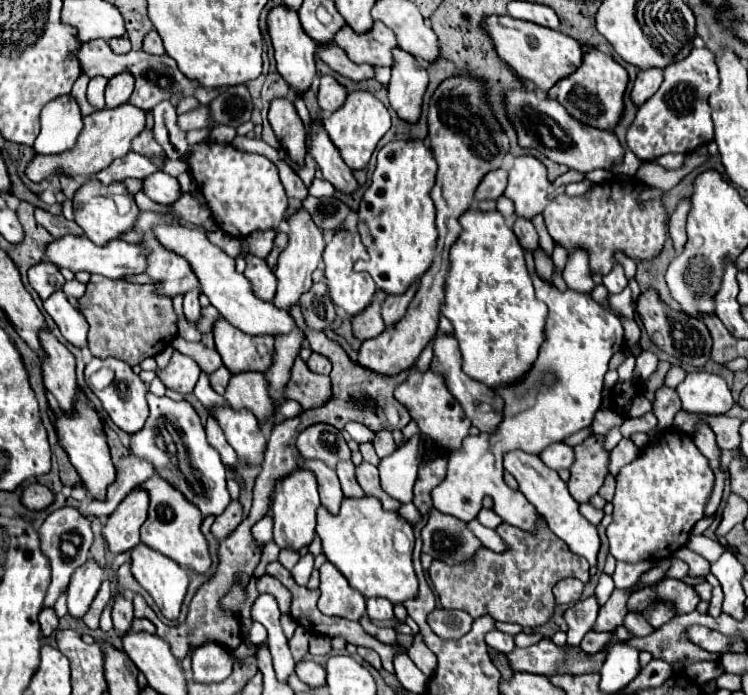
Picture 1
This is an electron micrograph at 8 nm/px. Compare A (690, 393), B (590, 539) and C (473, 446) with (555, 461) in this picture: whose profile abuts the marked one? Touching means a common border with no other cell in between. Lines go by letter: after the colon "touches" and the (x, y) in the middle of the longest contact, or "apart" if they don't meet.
A: apart
B: touches (546, 464)
C: touches (550, 444)

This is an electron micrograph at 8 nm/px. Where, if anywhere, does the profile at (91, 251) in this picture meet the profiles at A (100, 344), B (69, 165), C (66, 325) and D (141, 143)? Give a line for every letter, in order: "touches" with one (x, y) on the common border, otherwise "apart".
A: touches (107, 277)
B: apart
C: apart
D: apart

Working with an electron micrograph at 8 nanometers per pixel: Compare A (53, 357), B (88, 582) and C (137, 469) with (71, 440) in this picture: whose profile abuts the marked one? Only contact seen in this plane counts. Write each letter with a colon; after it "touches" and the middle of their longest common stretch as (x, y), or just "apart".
A: touches (74, 408)
B: apart
C: touches (108, 486)

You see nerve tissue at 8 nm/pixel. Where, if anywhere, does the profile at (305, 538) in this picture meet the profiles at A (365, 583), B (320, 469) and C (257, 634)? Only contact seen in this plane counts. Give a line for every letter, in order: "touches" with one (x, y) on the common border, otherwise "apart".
A: touches (316, 518)
B: touches (316, 481)
C: apart

